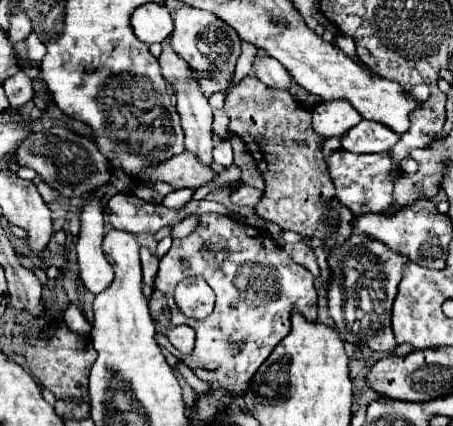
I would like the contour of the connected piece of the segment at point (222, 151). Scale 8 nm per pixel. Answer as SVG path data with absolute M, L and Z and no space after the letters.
M221 142L221 144L217 144L215 150L213 150L213 158L215 158L217 164L221 164L221 166L225 166L225 168L231 166L231 164L233 164L231 144L229 144L229 142Z

